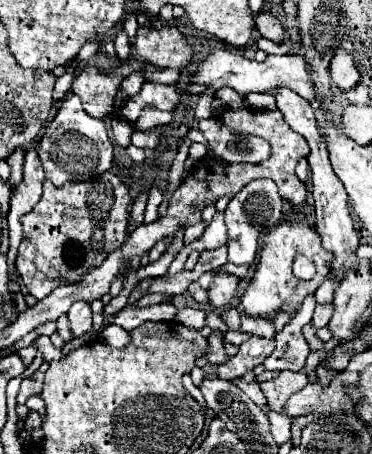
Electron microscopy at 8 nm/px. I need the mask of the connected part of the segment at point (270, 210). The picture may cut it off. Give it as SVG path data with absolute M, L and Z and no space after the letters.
M269 178L251 180L243 186L243 190L231 198L225 210L225 224L227 224L227 250L229 250L229 262L233 264L255 264L257 250L259 250L259 236L263 236L265 230L277 226L281 222L283 214L283 200L277 192L277 186Z

